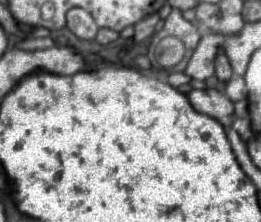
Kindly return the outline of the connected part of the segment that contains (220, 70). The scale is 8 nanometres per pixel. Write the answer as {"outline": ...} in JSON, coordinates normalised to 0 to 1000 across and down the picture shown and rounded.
{"outline":[[[854,221],[831,230],[831,257],[824,257],[824,320],[831,320],[831,347],[847,365],[870,365],[885,347],[885,302],[877,302],[877,266],[862,248]]]}

